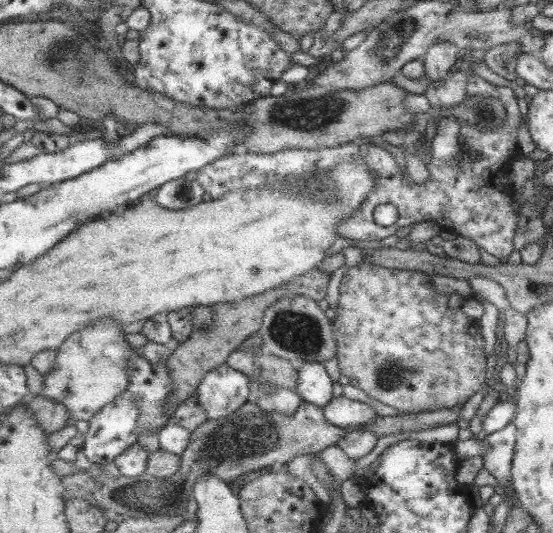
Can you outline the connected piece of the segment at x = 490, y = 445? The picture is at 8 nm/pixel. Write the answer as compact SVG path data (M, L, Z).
M509 422L503 429L483 435L479 439L456 440L452 450L457 461L480 455L483 468L496 479L499 486L510 485L510 463L514 448L515 428Z

